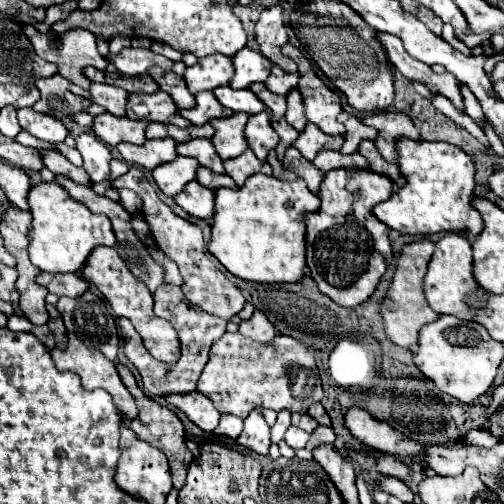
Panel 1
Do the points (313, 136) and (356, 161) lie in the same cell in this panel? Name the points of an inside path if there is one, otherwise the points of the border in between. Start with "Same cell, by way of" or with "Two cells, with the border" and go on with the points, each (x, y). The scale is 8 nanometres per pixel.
Two cells, with the border (312, 161), (322, 150), (340, 151)

